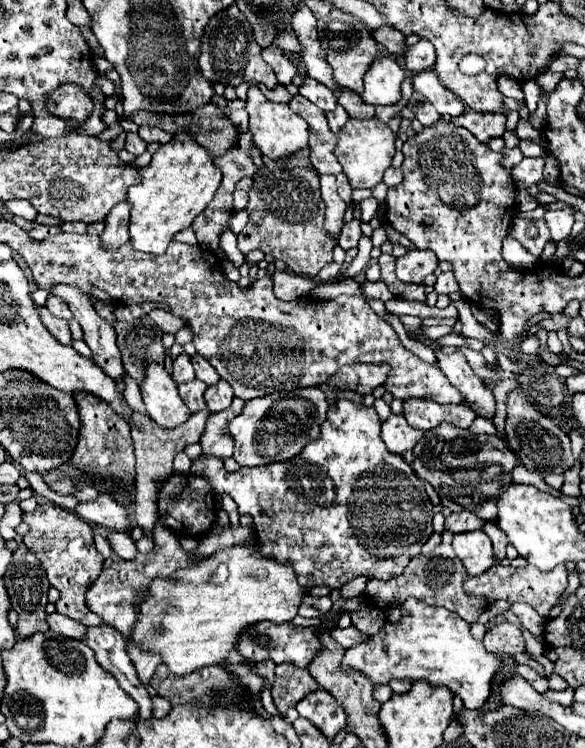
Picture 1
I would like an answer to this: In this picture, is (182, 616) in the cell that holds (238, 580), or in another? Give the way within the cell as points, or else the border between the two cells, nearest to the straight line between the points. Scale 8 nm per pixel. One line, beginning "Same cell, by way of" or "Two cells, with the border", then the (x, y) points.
Same cell, by way of (211, 605)

